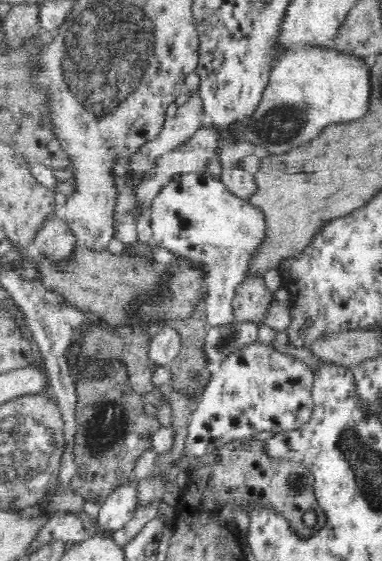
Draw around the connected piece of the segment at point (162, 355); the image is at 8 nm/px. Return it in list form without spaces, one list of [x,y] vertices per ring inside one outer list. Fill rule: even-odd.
[[[164,325],[149,338],[148,358],[157,365],[170,365],[182,348],[182,339],[177,329]]]

